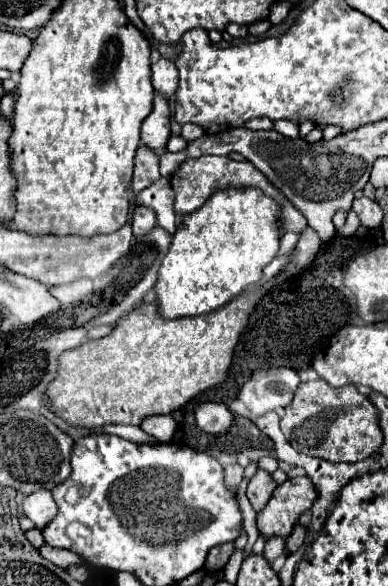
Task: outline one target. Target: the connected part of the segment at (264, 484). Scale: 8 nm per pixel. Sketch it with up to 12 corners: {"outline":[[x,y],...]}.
{"outline":[[264,470],[248,482],[248,496],[254,510],[264,508],[276,482]]}

